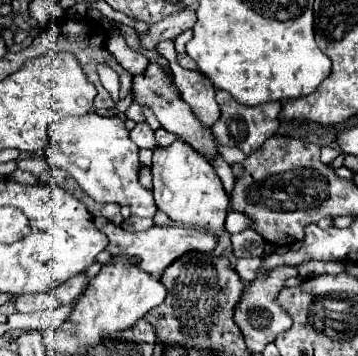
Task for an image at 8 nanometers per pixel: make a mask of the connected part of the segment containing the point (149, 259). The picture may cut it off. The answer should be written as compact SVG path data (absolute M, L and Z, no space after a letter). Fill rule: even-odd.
M95 217L95 225L97 229L101 229L107 239L109 239L109 245L107 245L107 251L111 253L111 257L129 257L129 259L137 259L137 267L159 277L177 257L181 257L183 253L189 253L189 251L203 251L203 253L211 253L217 245L217 239L207 233L205 229L197 229L197 227L159 227L159 225L153 225L151 229L143 231L143 233L131 233L131 231L125 231L123 227L111 223L111 221L105 221L105 217Z

